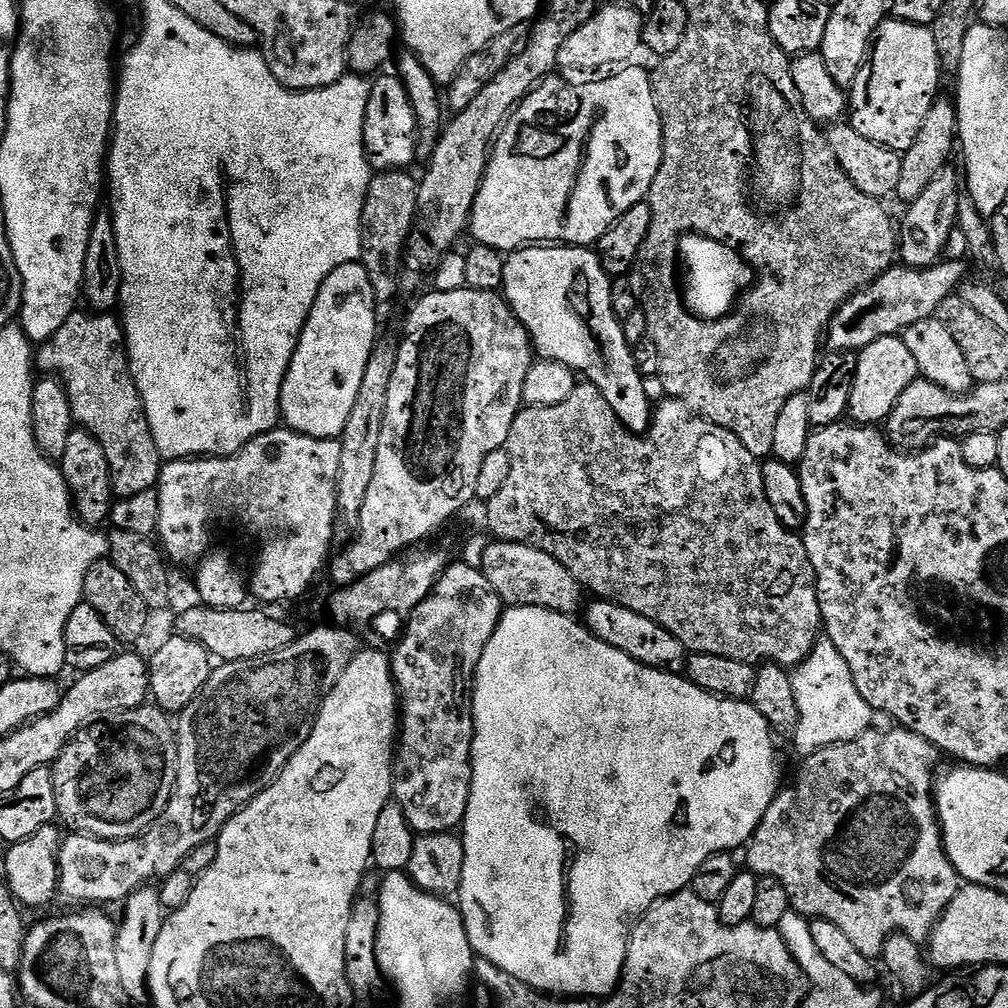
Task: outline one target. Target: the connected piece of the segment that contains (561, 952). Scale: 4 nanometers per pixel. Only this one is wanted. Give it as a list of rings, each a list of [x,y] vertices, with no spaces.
[[[509,607],[500,617],[500,624],[494,630],[490,642],[486,642],[486,650],[482,650],[476,671],[476,683],[472,685],[472,717],[474,718],[474,738],[472,739],[472,781],[470,782],[470,798],[466,806],[466,814],[462,825],[462,839],[464,841],[464,861],[462,862],[462,882],[458,893],[458,907],[460,917],[464,920],[466,934],[470,938],[470,946],[480,960],[488,960],[494,966],[514,974],[522,983],[528,984],[534,990],[543,990],[548,994],[559,994],[564,998],[589,998],[600,996],[607,998],[620,987],[624,974],[624,963],[628,953],[628,939],[632,936],[632,929],[637,920],[644,916],[659,902],[676,892],[685,891],[698,874],[702,862],[711,856],[735,853],[735,848],[743,849],[758,830],[766,810],[779,794],[780,756],[776,753],[776,744],[772,741],[774,729],[768,725],[766,718],[758,714],[758,710],[748,700],[729,700],[723,696],[715,696],[712,692],[694,686],[683,675],[664,672],[650,666],[639,664],[629,654],[623,653],[614,646],[600,641],[595,634],[588,631],[579,619],[571,615],[556,613],[552,608],[516,608]]]

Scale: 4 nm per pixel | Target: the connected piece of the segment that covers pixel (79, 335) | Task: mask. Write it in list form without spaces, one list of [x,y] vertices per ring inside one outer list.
[[[77,310],[49,340],[35,349],[34,364],[44,374],[55,374],[67,387],[75,423],[102,442],[112,468],[117,497],[155,489],[160,483],[162,457],[150,430],[138,386],[128,367],[124,325],[115,315]]]

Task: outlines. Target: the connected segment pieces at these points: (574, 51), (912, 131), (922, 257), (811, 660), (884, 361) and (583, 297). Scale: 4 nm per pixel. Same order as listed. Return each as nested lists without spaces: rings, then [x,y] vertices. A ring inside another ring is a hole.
[[[627,3],[608,4],[599,9],[597,15],[588,20],[562,46],[562,50],[556,59],[559,75],[568,84],[589,84],[592,79],[603,80],[605,76],[614,76],[621,67],[629,63],[628,56],[636,51],[641,51],[642,37],[644,35],[644,22],[635,8],[628,7]]]
[[[885,19],[871,43],[870,55],[850,87],[850,123],[862,138],[904,153],[914,146],[930,106],[938,98],[942,69],[931,27]]]
[[[955,167],[944,168],[934,176],[930,186],[918,196],[914,203],[907,205],[908,213],[898,224],[898,256],[905,268],[932,268],[941,263],[952,232],[957,231],[960,215],[958,206],[962,195],[962,176]]]
[[[826,638],[817,640],[814,650],[794,669],[791,677],[794,698],[798,698],[798,722],[794,729],[798,751],[811,754],[835,744],[845,744],[873,727],[872,707],[858,694],[854,674],[850,674],[850,666],[846,666],[846,658],[838,654],[834,642]]]
[[[880,336],[878,342],[870,342],[870,346],[860,349],[856,356],[856,378],[848,403],[848,416],[857,424],[883,425],[894,406],[898,406],[902,394],[906,394],[906,388],[919,376],[918,362],[914,362],[914,354],[906,350],[903,339],[900,336]]]
[[[525,246],[516,249],[505,259],[504,262],[504,286],[502,295],[508,301],[509,306],[514,310],[514,314],[524,323],[524,328],[532,337],[532,347],[545,360],[557,360],[562,362],[573,372],[579,374],[587,383],[596,385],[602,395],[606,398],[606,402],[610,402],[610,406],[614,410],[614,414],[618,414],[618,418],[628,427],[628,431],[637,434],[647,433],[654,415],[653,401],[648,401],[648,392],[644,389],[646,384],[645,377],[640,375],[639,368],[635,362],[635,354],[633,345],[628,345],[628,336],[624,333],[625,326],[622,320],[616,316],[614,306],[611,305],[611,288],[612,280],[607,272],[600,265],[599,255],[595,251],[589,250],[584,246]]]

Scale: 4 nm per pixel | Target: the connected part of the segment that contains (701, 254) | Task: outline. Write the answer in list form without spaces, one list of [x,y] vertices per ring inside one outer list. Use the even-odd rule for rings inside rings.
[[[686,236],[680,241],[682,268],[682,295],[688,309],[703,320],[721,320],[738,303],[742,290],[750,284],[750,269],[733,248],[705,236]],[[737,295],[737,296],[736,296]]]

